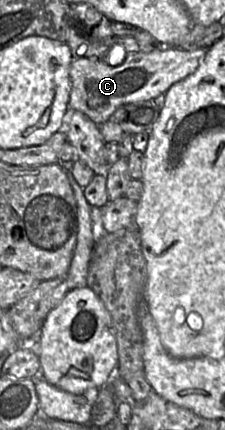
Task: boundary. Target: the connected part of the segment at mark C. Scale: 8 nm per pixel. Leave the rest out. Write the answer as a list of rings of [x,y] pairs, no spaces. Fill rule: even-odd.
[[[159,47],[150,52],[137,52],[126,57],[116,66],[109,65],[98,57],[74,58],[70,66],[71,92],[69,107],[80,111],[97,125],[108,121],[114,111],[126,103],[153,100],[166,91],[176,82],[194,73],[208,48],[182,49],[179,47]]]

